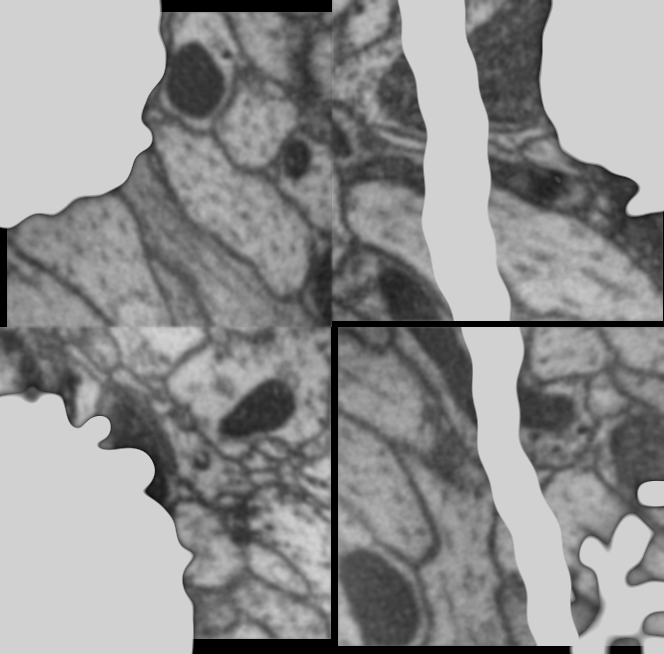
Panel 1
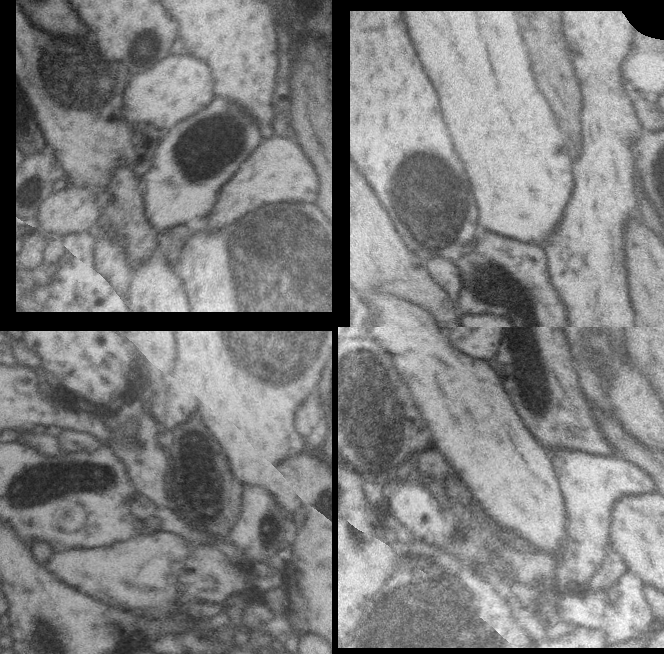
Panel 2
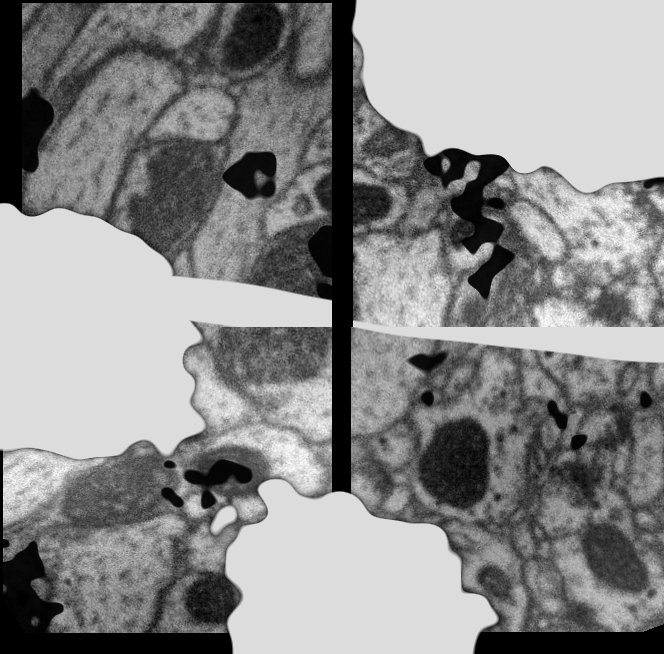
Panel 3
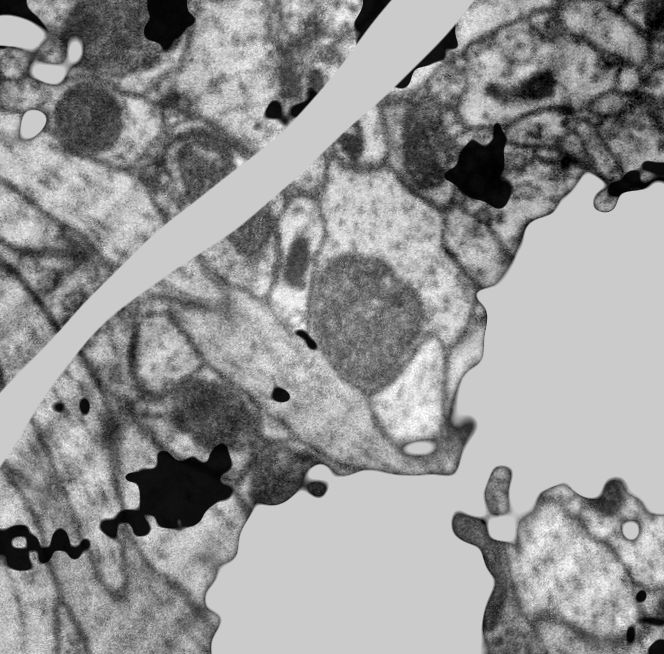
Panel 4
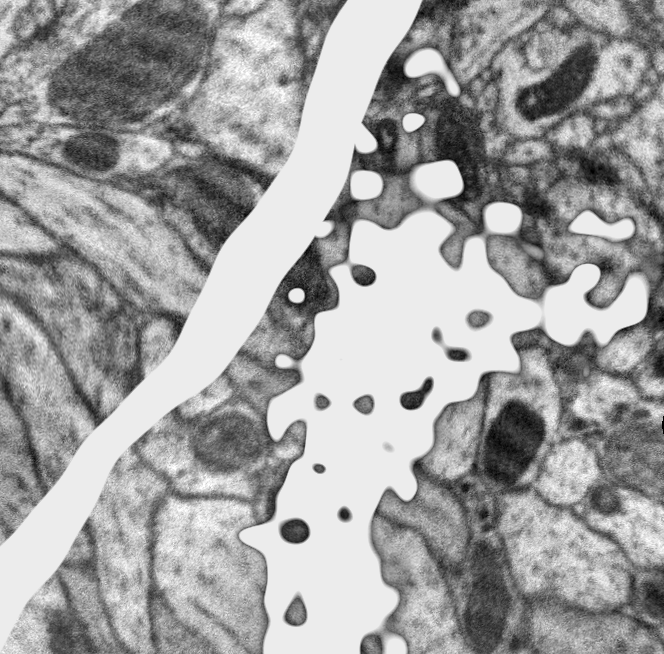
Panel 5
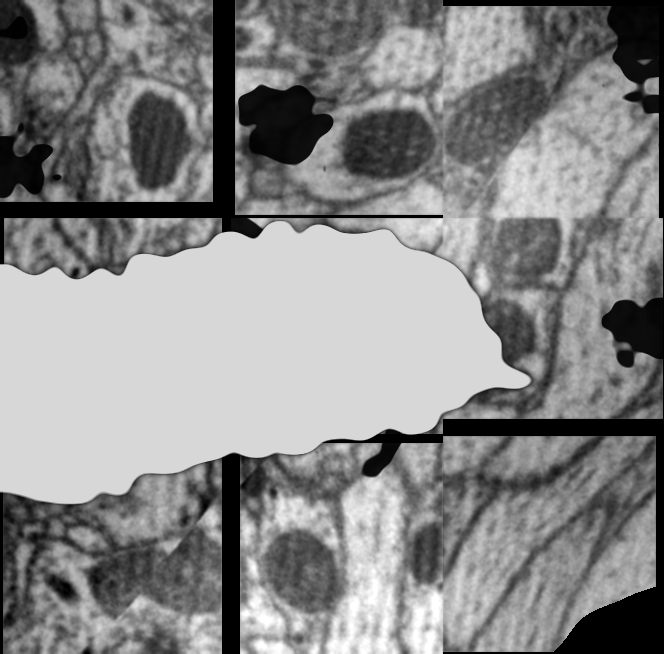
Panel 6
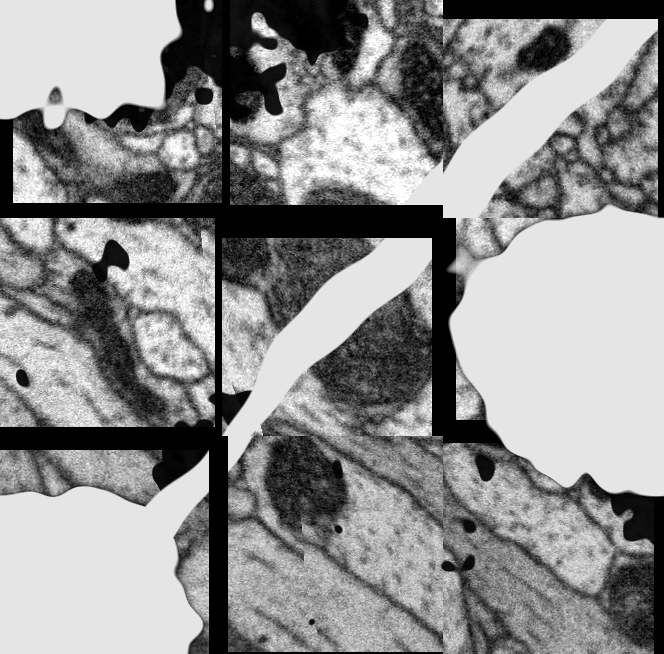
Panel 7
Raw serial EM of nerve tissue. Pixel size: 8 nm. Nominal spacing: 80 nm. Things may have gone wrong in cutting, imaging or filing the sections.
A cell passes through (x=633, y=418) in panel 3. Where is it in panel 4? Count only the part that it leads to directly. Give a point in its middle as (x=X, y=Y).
(x=606, y=30)

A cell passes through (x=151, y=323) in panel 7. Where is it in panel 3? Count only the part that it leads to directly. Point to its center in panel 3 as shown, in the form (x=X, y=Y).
(x=204, y=115)

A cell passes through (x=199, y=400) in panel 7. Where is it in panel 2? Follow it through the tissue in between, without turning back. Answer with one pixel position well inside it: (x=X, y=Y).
(x=441, y=270)

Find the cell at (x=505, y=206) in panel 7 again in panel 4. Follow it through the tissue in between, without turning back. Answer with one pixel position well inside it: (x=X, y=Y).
(x=468, y=240)

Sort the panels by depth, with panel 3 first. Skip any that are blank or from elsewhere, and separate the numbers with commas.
3, 6, 4, 5, 2, 1, 7

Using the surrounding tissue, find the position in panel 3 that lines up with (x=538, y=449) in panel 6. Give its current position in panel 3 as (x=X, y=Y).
(x=129, y=103)

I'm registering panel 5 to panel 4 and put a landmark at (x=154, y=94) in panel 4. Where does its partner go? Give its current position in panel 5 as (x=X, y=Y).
(x=163, y=128)

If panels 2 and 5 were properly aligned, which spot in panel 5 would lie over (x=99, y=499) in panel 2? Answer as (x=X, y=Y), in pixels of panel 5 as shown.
(x=526, y=81)

